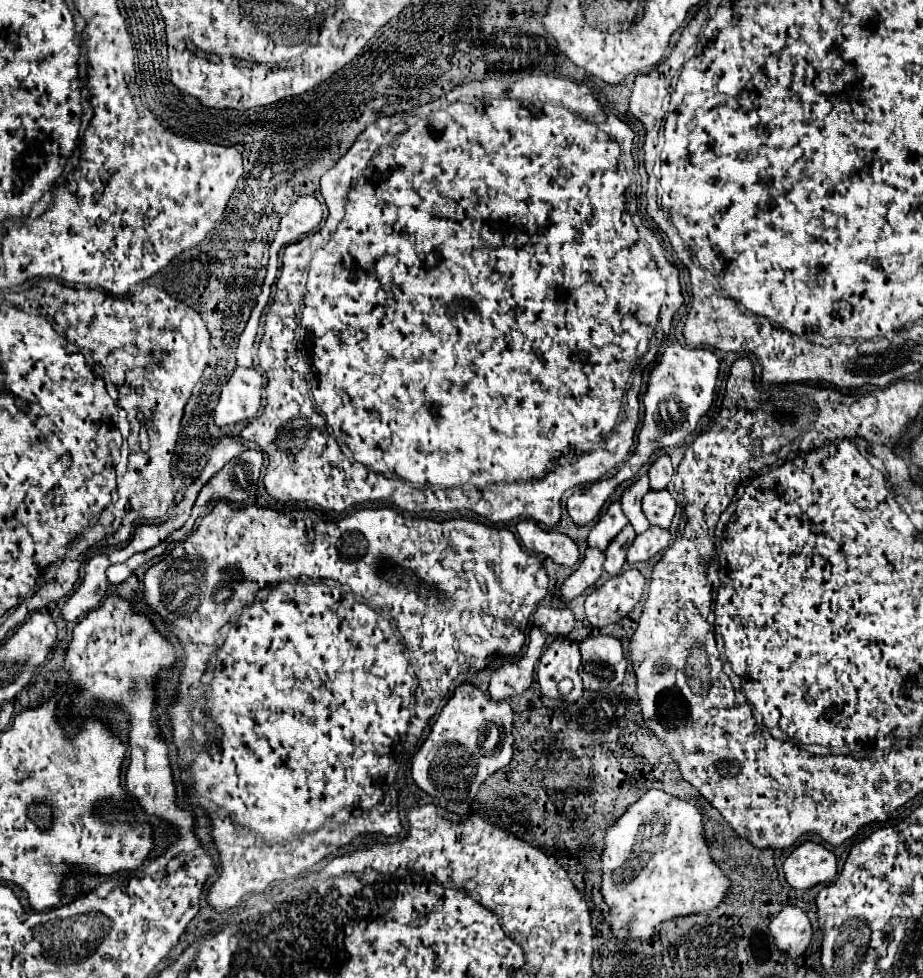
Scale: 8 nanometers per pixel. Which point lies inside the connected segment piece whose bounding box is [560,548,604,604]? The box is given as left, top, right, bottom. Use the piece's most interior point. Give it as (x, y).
(590, 568)

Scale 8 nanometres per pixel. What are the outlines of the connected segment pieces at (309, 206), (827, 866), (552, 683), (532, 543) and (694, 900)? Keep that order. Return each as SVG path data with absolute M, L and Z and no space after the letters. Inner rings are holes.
M302 196L290 206L288 214L280 222L280 228L276 232L274 242L270 244L270 257L264 282L266 280L274 280L275 282L277 279L280 248L314 232L320 226L320 222L322 222L322 204L314 196Z
M804 842L784 862L784 874L794 890L808 890L836 878L836 856L816 842Z
M572 640L554 642L538 664L540 694L552 700L566 700L566 702L580 700L582 678L578 676L578 668L580 668L578 644ZM564 680L568 680L568 684ZM560 682L562 686L558 686Z
M532 520L518 522L516 530L518 530L522 544L530 552L544 554L546 558L550 558L562 566L574 566L580 562L578 544L570 536L560 534L560 532L552 532L552 530L544 530Z
M648 790L638 802L630 804L628 810L616 818L604 834L600 894L610 908L612 936L622 940L624 934L634 934L634 940L640 942L660 940L662 922L686 918L690 914L704 914L726 902L732 882L722 870L720 874L708 874L708 852L710 848L702 814L694 804L678 800L662 790Z

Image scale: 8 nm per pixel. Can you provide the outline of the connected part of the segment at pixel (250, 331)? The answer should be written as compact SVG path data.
M248 320L244 332L238 338L236 346L236 362L238 366L252 366L252 347L255 341L256 332L258 332L260 320Z

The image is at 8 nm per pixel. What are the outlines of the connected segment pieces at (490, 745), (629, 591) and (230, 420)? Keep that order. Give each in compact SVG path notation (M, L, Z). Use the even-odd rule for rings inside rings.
M464 684L456 688L454 696L442 708L438 720L432 726L428 740L412 758L412 778L420 790L424 790L434 802L450 814L456 814L458 820L466 818L470 812L470 804L474 802L480 784L486 782L488 776L502 770L510 764L514 754L514 736L512 736L512 708L508 702L492 702L488 694L478 688Z
M626 568L620 576L614 576L606 584L592 590L584 602L586 620L594 628L620 622L642 600L642 590L644 576L636 568Z
M236 368L220 394L220 402L214 408L214 422L218 428L226 428L258 416L262 394L262 376L254 368Z

